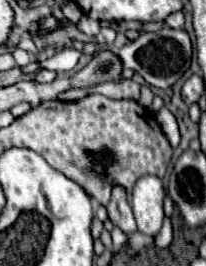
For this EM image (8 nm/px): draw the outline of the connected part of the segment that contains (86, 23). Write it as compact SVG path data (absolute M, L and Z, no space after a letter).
M82 16L82 20L78 22L78 28L88 36L98 36L98 32L100 32L100 24L88 16Z

